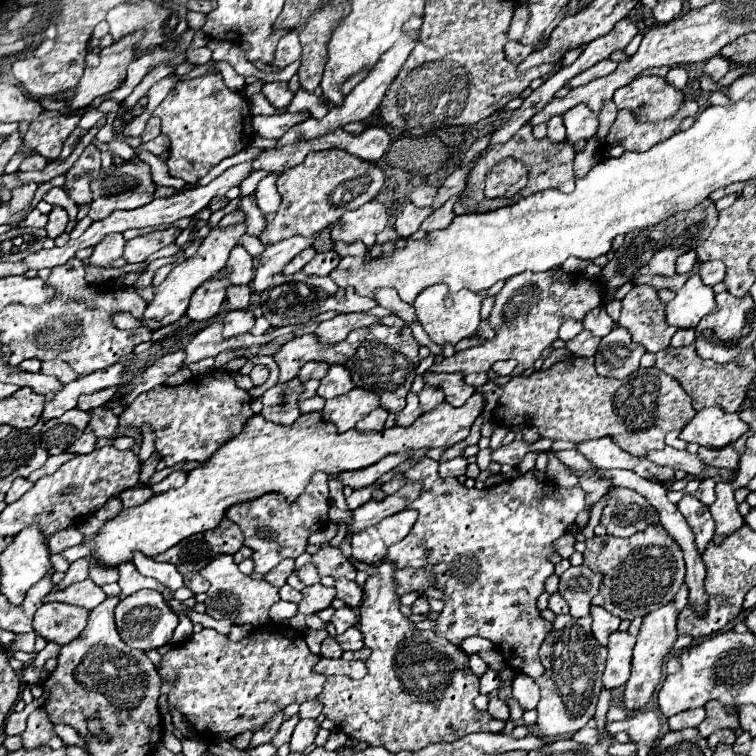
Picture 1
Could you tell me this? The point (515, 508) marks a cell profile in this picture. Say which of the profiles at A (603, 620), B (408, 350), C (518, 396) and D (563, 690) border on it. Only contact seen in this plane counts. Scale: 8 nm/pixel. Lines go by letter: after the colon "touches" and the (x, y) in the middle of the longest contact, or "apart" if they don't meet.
A: apart
B: apart
C: apart
D: touches (539, 654)

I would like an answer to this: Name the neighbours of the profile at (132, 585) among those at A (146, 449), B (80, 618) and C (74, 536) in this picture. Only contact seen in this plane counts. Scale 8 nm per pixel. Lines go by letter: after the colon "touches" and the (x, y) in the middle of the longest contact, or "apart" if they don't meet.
A: apart
B: apart
C: apart

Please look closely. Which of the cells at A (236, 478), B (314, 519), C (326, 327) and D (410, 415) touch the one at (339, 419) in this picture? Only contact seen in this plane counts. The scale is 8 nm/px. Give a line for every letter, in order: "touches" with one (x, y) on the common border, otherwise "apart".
A: touches (334, 425)
B: apart
C: apart
D: apart

